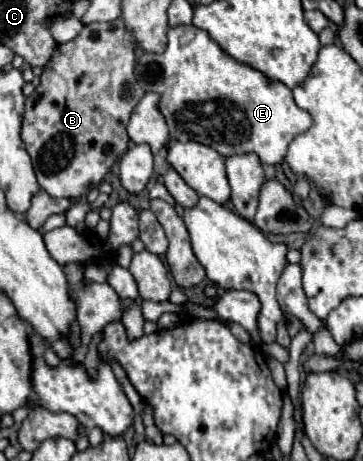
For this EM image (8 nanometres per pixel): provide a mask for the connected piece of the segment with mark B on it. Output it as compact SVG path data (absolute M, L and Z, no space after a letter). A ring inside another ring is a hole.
M121 18L105 24L87 24L75 40L57 46L51 60L45 64L41 84L25 100L21 140L25 142L25 148L33 160L39 186L53 198L75 200L85 196L91 188L101 184L115 160L127 150L129 136L125 126L133 108L145 94L141 84L137 84L133 68L135 42Z

